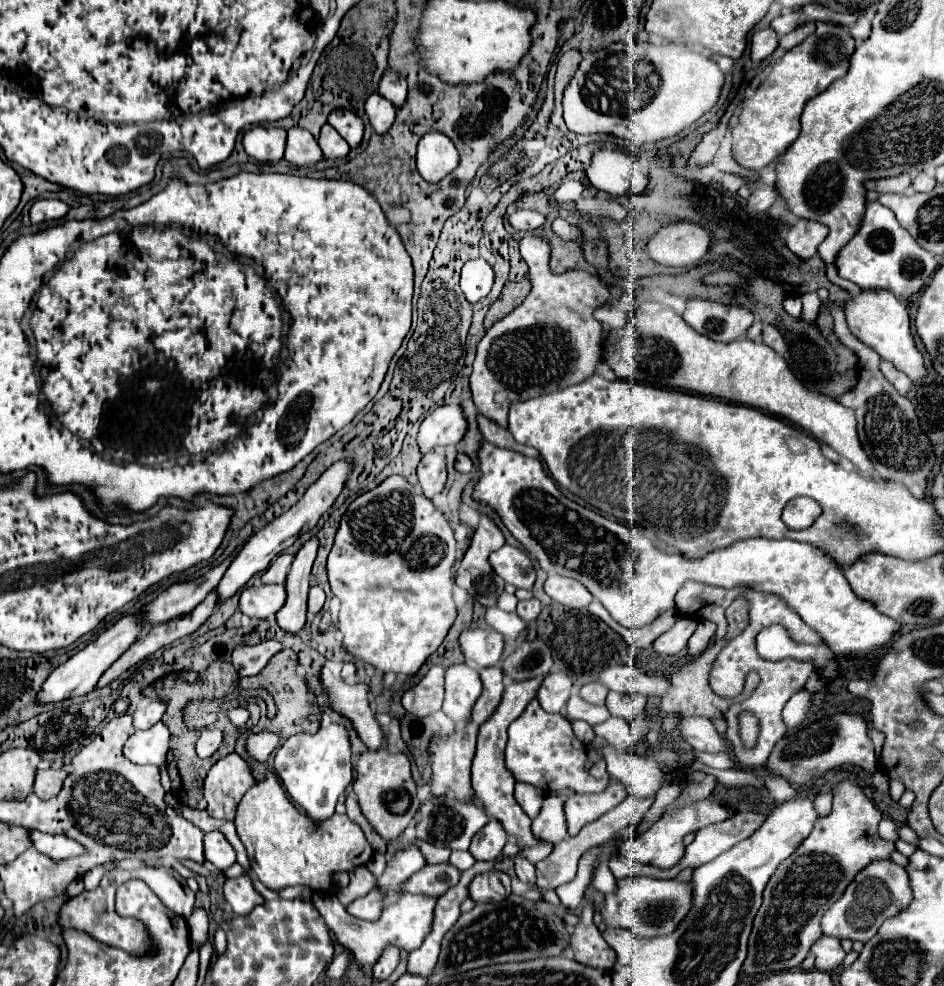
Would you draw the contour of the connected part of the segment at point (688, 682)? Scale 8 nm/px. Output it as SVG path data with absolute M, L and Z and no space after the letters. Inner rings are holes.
M716 640L716 642L714 642L712 646L708 646L702 654L690 658L686 664L682 664L682 666L678 668L676 674L672 674L672 690L662 698L660 712L664 712L664 714L678 714L680 718L684 718L684 716L700 716L700 718L706 718L706 720L716 720L716 718L718 718L718 720L726 720L724 712L728 712L728 708L730 708L732 704L744 702L748 696L752 696L754 688L756 688L758 682L760 682L760 676L758 676L758 672L754 672L754 670L746 676L744 690L742 690L742 694L738 694L736 698L720 698L720 696L716 696L716 694L710 690L710 686L708 686L708 674L710 674L712 662L714 662L714 658L718 656L718 650L720 650L720 648L722 648L722 642Z

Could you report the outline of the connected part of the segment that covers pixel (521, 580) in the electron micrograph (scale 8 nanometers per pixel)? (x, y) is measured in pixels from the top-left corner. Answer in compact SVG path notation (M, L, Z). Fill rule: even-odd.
M504 544L500 550L490 554L490 564L494 572L506 580L506 584L512 584L516 588L530 590L536 580L534 564L528 558L528 554L516 546Z

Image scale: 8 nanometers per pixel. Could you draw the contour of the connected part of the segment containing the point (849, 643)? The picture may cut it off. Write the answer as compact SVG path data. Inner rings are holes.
M486 440L480 442L478 448L478 462L480 462L480 480L474 486L472 498L480 504L490 506L504 526L510 530L510 534L538 560L540 568L548 574L560 574L574 578L582 582L594 598L598 598L612 618L628 628L640 628L656 620L662 612L675 606L676 592L680 586L688 580L702 582L710 586L726 586L726 590L732 590L736 586L746 586L750 590L758 590L764 594L774 594L780 600L788 604L790 610L794 610L810 628L814 628L820 638L830 646L832 652L844 654L844 656L856 656L856 654L868 654L878 646L884 646L892 640L894 632L900 628L892 618L876 612L876 608L864 600L860 600L850 584L846 582L840 566L824 548L818 548L808 542L796 542L796 540L770 540L770 538L748 538L738 540L736 544L710 552L704 558L690 560L682 554L668 554L664 550L658 550L652 542L642 538L638 530L632 530L630 526L604 518L590 508L584 508L572 500L568 500L552 482L552 478L546 476L542 462L538 458L528 458L524 454L496 448L488 444Z

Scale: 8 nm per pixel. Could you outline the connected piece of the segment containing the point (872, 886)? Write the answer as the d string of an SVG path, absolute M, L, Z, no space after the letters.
M874 860L856 874L852 884L848 884L846 892L822 916L822 932L826 936L868 942L878 932L882 922L906 908L910 900L912 892L908 888L906 870L890 860Z

